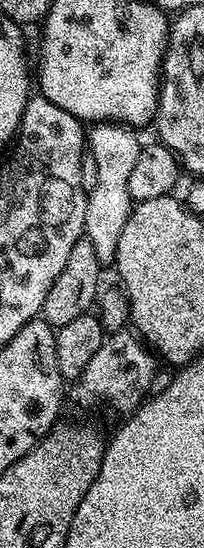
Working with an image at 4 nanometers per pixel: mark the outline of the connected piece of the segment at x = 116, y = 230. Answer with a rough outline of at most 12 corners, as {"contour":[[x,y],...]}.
{"contour":[[96,123],[86,149],[98,179],[82,205],[84,236],[115,262],[134,204],[135,128]]}

